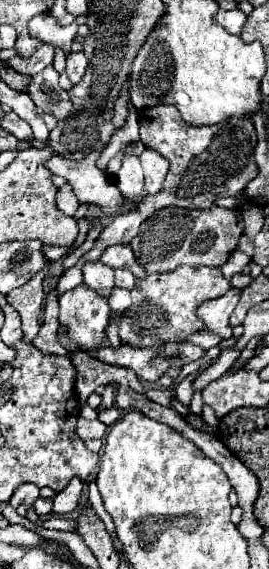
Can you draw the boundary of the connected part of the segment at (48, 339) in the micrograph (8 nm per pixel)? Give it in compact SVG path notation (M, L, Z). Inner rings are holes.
M52 290L44 304L44 324L34 338L34 346L44 354L56 354L56 356L70 356L66 348L58 342L58 296Z

